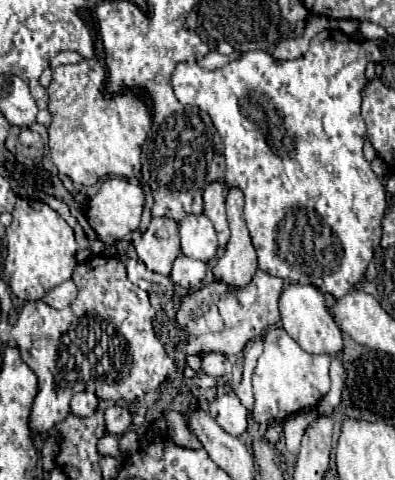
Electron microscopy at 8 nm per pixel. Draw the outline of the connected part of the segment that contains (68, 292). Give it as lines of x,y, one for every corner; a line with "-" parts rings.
65,280
59,286
47,290
47,294
41,298
41,302
45,302
51,308
67,308
77,296
77,286
73,284
73,280

